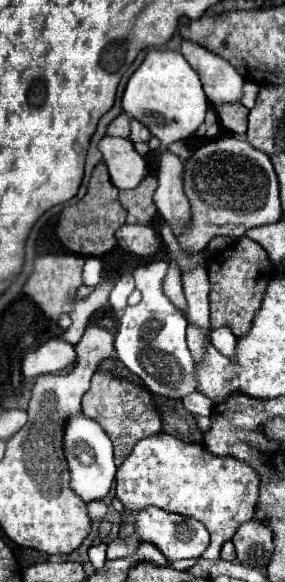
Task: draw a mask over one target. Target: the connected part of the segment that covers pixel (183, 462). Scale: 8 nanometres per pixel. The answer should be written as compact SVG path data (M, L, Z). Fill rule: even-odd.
M164 432L140 440L116 472L116 498L124 508L140 512L140 508L158 506L200 520L212 536L210 548L202 554L206 560L218 560L222 544L232 540L236 530L254 516L258 486L260 478L246 462L212 456L204 446L184 444Z

